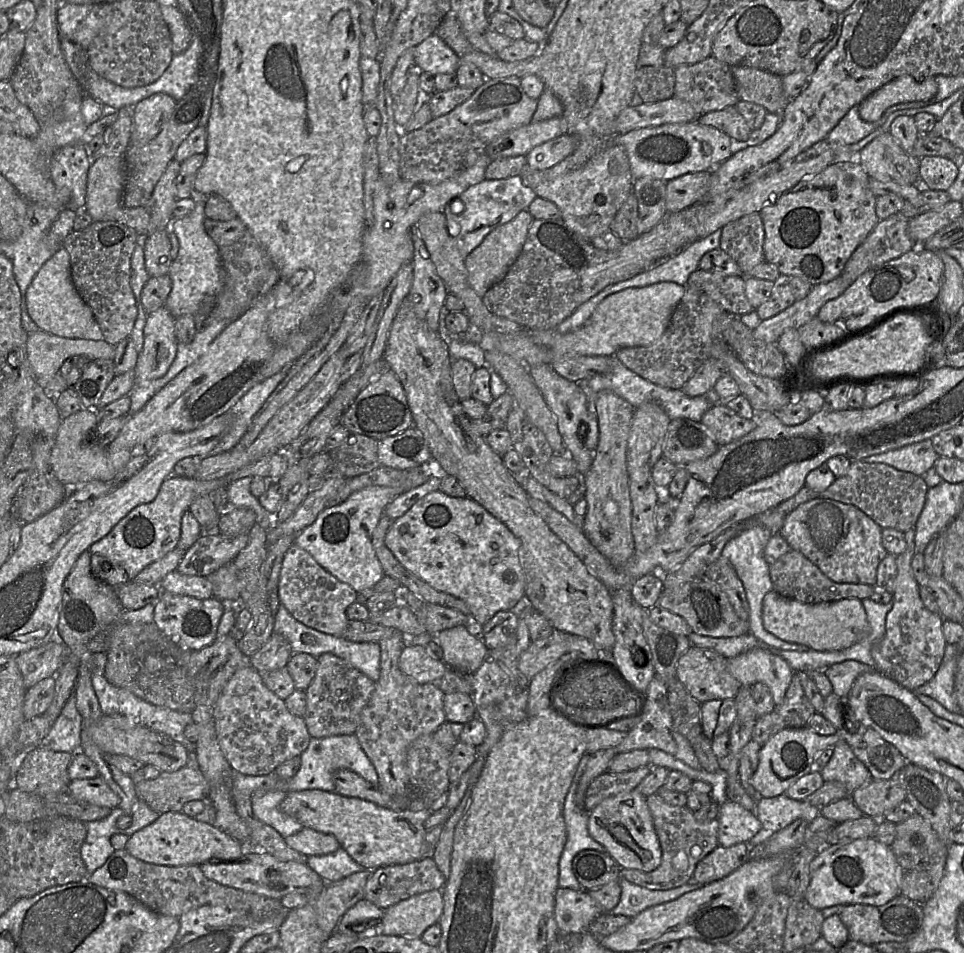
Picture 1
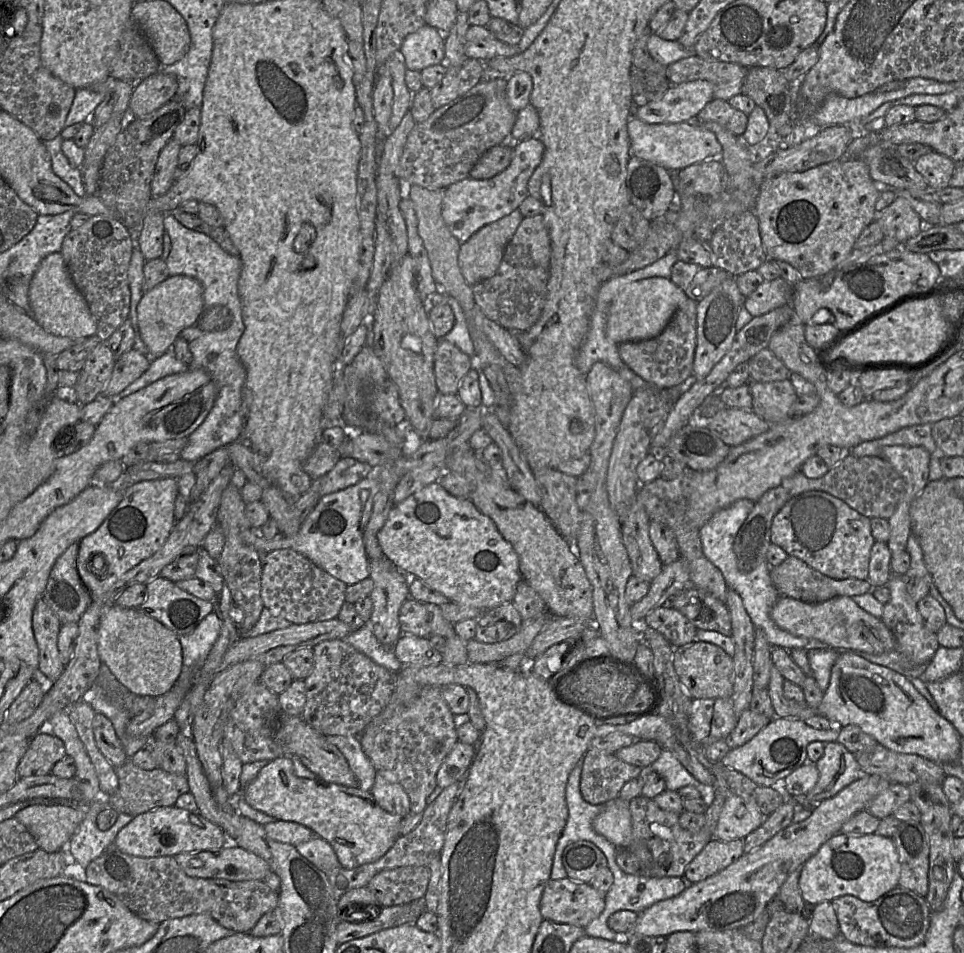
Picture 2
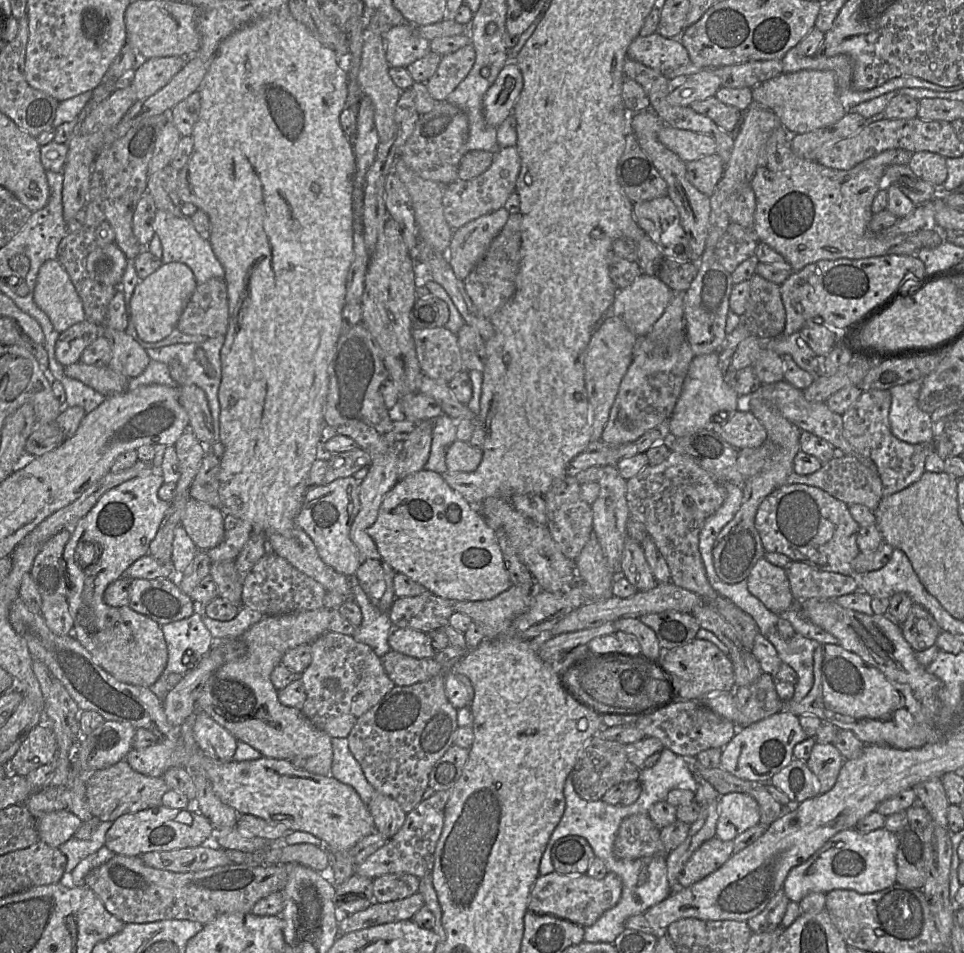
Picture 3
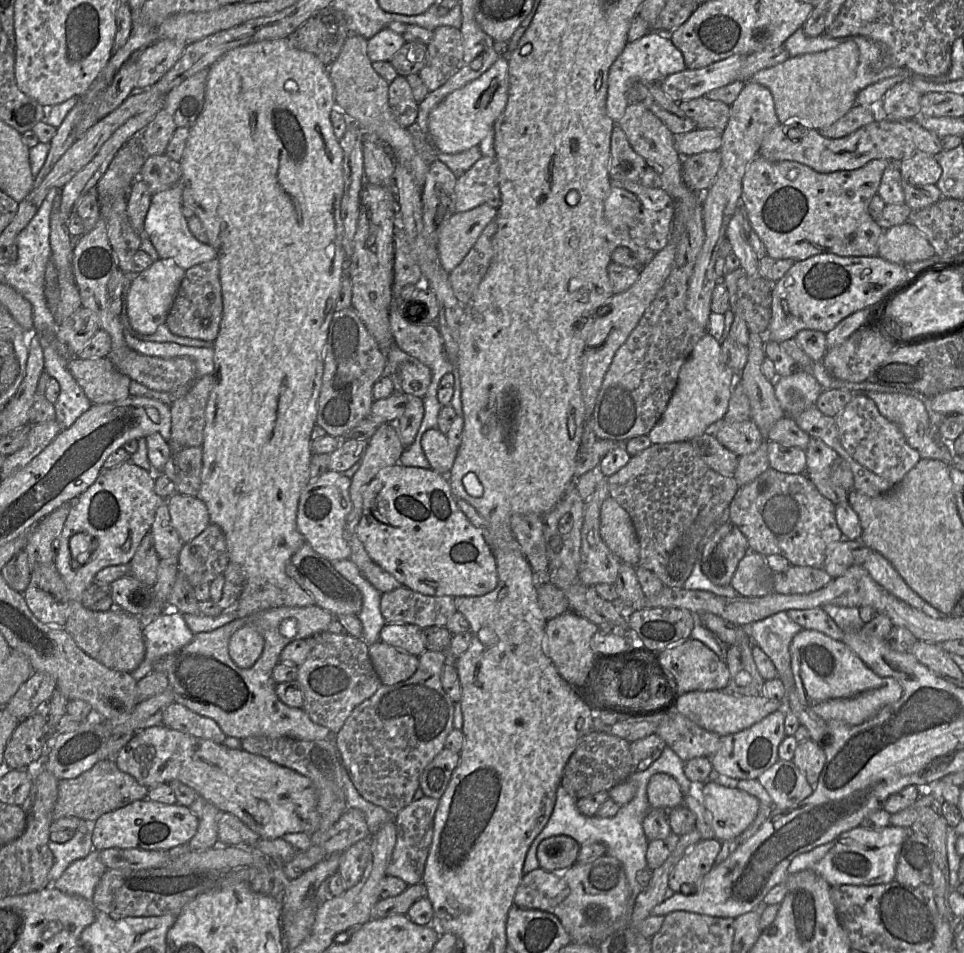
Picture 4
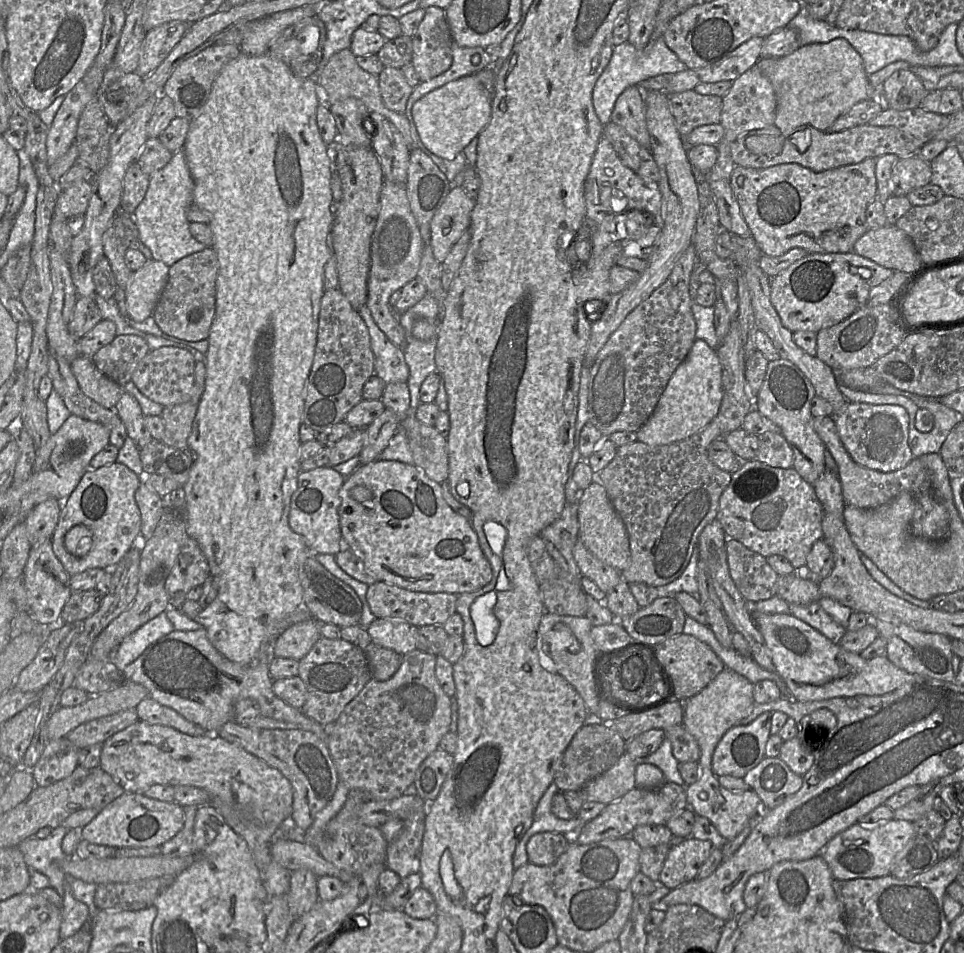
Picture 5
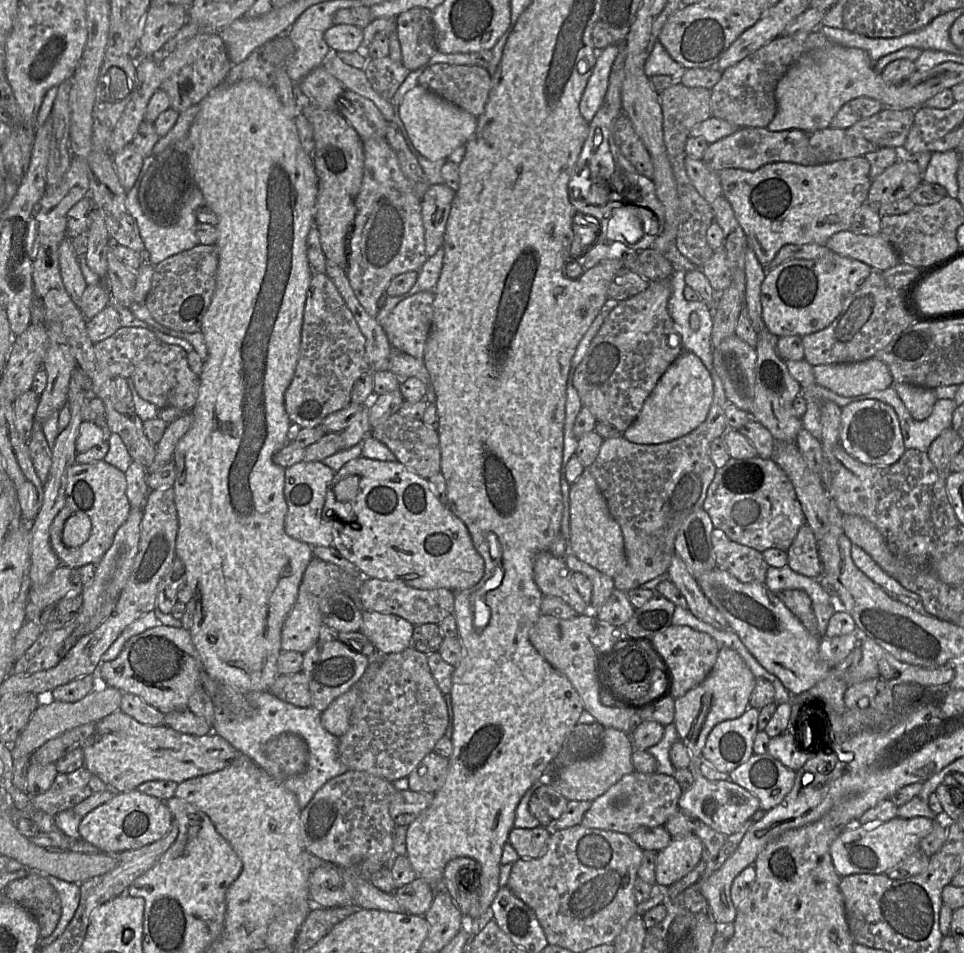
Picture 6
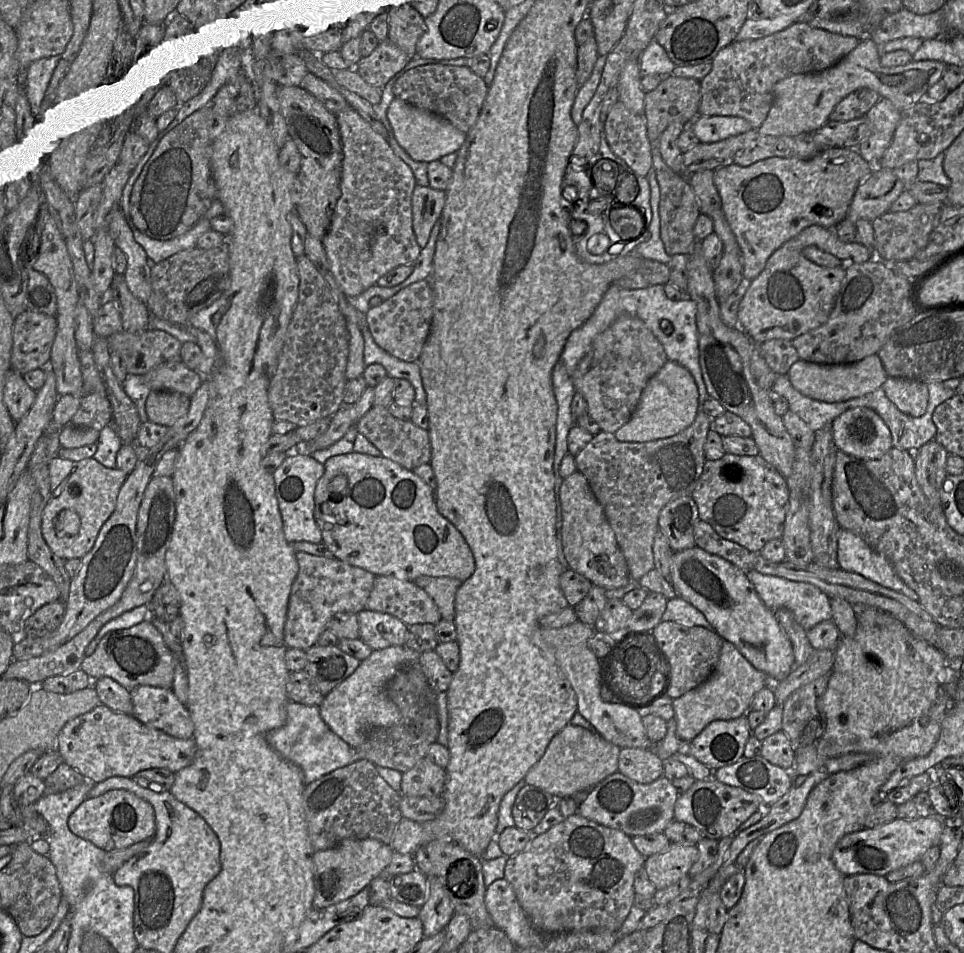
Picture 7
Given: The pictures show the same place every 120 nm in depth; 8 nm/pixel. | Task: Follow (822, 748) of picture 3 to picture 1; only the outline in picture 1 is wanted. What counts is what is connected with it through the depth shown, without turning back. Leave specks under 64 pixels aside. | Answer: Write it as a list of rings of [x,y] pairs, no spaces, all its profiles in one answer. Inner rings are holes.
[[[839,741],[834,745],[833,755],[820,773],[825,782],[841,782],[850,793],[872,780],[870,771],[855,756],[846,741]]]

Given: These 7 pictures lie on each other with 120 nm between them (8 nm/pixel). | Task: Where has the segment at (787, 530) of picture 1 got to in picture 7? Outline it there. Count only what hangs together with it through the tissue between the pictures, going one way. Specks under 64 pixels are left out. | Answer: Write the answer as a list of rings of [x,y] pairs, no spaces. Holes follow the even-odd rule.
[[[725,453],[718,460],[706,460],[698,484],[691,495],[698,507],[699,518],[712,526],[722,538],[736,542],[754,553],[772,539],[782,539],[789,503],[786,479],[761,455],[739,456]]]

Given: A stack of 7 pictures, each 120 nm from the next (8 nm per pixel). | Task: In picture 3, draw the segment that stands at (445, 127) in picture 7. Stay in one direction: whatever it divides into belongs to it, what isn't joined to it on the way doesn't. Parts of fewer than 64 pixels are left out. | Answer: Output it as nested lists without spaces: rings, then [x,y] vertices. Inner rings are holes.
[[[508,61],[483,98],[483,114],[488,125],[498,127],[511,116],[523,89],[523,76],[517,65]]]

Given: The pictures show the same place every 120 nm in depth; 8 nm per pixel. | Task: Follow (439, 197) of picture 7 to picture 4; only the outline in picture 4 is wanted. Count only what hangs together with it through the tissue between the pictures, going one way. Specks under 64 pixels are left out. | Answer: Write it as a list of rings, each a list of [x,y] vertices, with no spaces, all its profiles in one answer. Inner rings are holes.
[[[486,203],[465,212],[452,213],[438,237],[437,249],[445,271],[450,273],[461,263],[496,215],[497,209]]]

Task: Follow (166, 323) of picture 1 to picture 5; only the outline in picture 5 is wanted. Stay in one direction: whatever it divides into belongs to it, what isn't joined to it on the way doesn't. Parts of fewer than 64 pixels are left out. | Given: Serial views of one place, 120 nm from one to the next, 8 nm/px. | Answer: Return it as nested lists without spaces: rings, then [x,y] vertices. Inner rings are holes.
[[[149,260],[144,267],[132,273],[126,285],[126,305],[135,321],[151,317],[167,283],[169,266],[161,261]]]

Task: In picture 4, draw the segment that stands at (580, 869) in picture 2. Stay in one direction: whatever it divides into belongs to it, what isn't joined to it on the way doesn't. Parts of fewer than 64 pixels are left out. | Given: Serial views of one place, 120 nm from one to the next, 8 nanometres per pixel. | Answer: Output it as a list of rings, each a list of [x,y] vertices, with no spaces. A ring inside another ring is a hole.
[[[557,835],[541,841],[537,848],[539,867],[561,873],[577,862],[580,844],[566,835]]]

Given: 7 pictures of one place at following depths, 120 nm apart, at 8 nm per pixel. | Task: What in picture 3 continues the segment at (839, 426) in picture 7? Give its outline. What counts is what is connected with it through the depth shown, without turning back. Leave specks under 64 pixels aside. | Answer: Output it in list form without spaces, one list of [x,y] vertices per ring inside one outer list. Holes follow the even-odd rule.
[[[871,389],[862,391],[860,397],[842,415],[845,438],[860,454],[875,464],[883,485],[883,497],[917,482],[926,471],[927,456],[935,450],[932,443],[909,444],[896,438],[889,424],[890,407],[889,390]]]

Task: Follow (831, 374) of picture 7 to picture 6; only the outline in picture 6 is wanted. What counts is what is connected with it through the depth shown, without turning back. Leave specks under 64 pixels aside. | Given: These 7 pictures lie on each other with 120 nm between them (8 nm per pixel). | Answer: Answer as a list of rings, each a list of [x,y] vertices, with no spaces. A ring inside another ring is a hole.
[[[872,357],[855,363],[813,366],[815,383],[843,397],[855,397],[893,386],[888,366]]]

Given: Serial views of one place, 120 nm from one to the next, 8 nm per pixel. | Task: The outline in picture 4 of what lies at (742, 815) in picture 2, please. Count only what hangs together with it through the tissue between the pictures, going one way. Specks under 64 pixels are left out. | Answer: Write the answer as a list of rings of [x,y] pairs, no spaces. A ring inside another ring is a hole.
[[[712,780],[704,782],[700,789],[703,804],[712,815],[714,838],[736,838],[755,820],[760,806],[757,797]]]

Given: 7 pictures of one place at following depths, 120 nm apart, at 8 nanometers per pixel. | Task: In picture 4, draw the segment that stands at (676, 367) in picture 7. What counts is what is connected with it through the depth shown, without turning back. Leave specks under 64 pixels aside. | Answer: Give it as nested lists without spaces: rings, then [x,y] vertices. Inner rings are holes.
[[[708,333],[703,335],[681,366],[668,405],[647,435],[652,444],[690,441],[715,427],[727,411],[735,379],[722,360],[720,342]]]

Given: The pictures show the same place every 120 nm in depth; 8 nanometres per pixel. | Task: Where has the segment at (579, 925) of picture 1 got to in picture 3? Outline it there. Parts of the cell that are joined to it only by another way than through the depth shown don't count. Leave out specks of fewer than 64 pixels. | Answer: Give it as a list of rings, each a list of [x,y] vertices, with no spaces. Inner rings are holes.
[[[552,872],[537,877],[529,894],[528,911],[554,916],[585,928],[593,925],[605,911],[617,904],[621,890],[621,879],[612,872],[607,872],[602,879],[594,879],[586,874],[561,875]]]

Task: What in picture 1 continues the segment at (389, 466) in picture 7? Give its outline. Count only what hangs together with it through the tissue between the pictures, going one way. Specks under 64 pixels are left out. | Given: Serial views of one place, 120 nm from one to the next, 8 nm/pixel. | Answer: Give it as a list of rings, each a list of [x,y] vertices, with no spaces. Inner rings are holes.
[[[440,490],[427,494],[392,522],[385,536],[385,545],[414,576],[444,594],[463,600],[470,615],[482,626],[496,613],[512,610],[525,595],[525,575],[519,558],[520,540],[469,497],[450,497]]]

